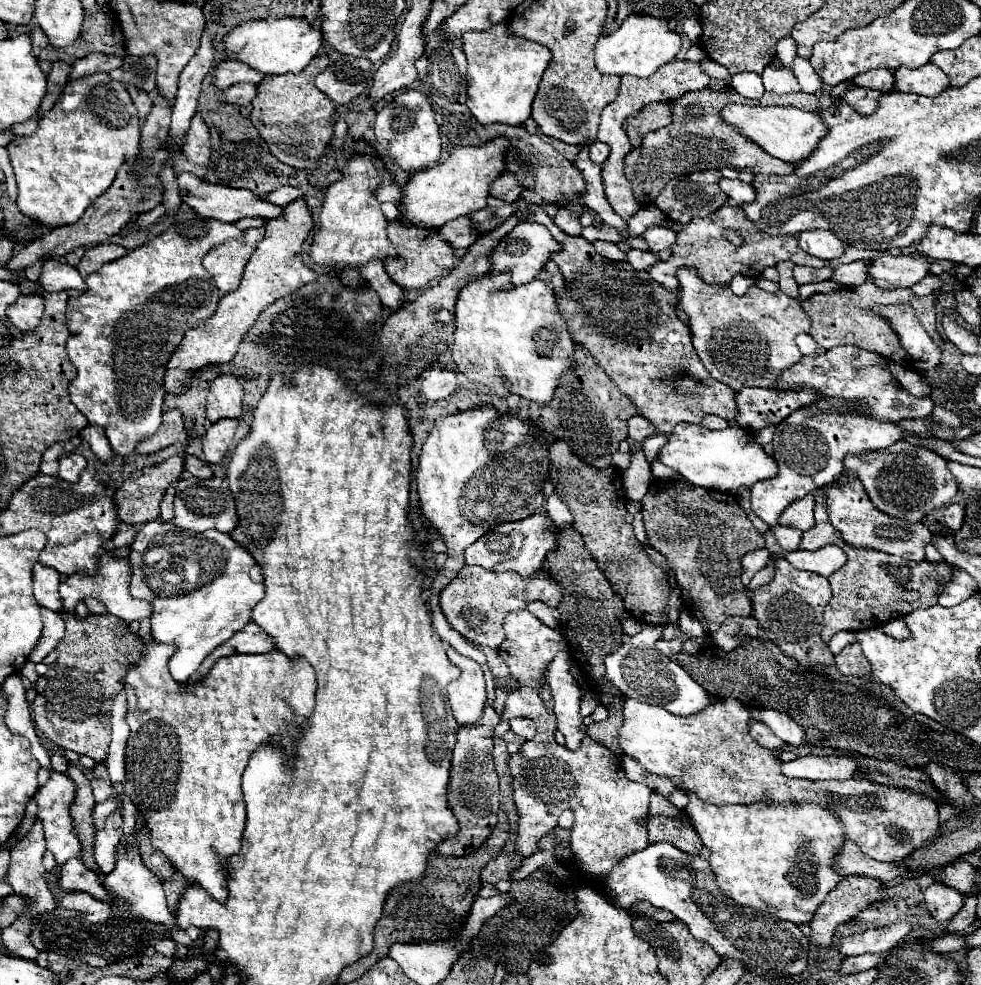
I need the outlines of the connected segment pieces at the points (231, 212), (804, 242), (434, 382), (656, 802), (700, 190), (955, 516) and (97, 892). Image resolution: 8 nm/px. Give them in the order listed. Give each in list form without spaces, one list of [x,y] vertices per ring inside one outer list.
[[[181,173],[177,177],[179,181],[179,193],[181,193],[181,199],[193,207],[199,215],[203,217],[213,217],[213,219],[219,219],[219,221],[239,221],[239,219],[245,219],[245,217],[261,217],[261,219],[271,219],[271,217],[279,217],[283,213],[281,207],[265,201],[265,199],[259,199],[257,195],[253,195],[251,191],[243,191],[243,189],[231,189],[231,187],[223,187],[223,185],[209,185],[201,179],[197,179],[195,175],[191,173]]]
[[[823,229],[799,233],[799,245],[805,253],[819,257],[819,259],[825,259],[825,261],[839,259],[845,251],[845,245],[833,233],[823,231]]]
[[[435,365],[427,377],[421,381],[421,389],[419,389],[419,399],[421,401],[441,401],[445,397],[449,397],[453,391],[457,389],[457,377],[453,371],[449,369],[441,369],[439,365]]]
[[[651,793],[651,803],[649,803],[649,813],[651,815],[663,815],[663,817],[677,817],[679,809],[673,807],[665,797]]]
[[[717,169],[677,177],[665,185],[661,195],[655,199],[655,207],[659,207],[667,215],[667,219],[671,219],[679,225],[687,225],[693,217],[713,215],[719,207],[723,207],[727,203],[727,195],[719,189],[719,179],[721,179],[721,171],[717,171]]]
[[[957,503],[945,507],[945,513],[943,513],[943,521],[947,527],[951,527],[953,531],[961,529],[963,525],[963,519],[965,519],[965,509],[961,509]]]
[[[69,859],[65,865],[59,867],[57,885],[65,891],[85,891],[101,901],[109,901],[109,893],[105,893],[101,879],[93,871],[89,871],[79,859]]]

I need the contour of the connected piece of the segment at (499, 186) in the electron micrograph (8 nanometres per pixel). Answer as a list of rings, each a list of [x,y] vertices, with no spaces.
[[[503,173],[491,183],[489,195],[497,197],[497,199],[505,199],[505,201],[511,203],[511,201],[517,201],[523,195],[523,187],[517,183],[517,179],[513,175]]]

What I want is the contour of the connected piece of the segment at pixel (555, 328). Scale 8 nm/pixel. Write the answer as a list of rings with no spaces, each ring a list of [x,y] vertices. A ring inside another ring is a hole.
[[[497,273],[469,283],[459,293],[455,325],[451,355],[457,369],[469,381],[493,389],[501,399],[515,393],[545,407],[553,399],[559,377],[575,367],[575,343],[557,311],[551,287],[543,281],[511,287],[509,273]]]

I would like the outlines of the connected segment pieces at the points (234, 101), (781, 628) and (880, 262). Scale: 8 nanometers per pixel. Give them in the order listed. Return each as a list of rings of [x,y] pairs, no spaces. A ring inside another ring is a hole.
[[[237,83],[223,91],[223,101],[231,105],[249,105],[255,97],[255,85],[253,83]]]
[[[775,557],[775,577],[771,583],[757,587],[751,593],[753,617],[759,621],[761,637],[775,643],[783,655],[793,659],[801,667],[809,665],[835,665],[835,655],[821,639],[823,609],[831,599],[829,581],[817,573],[801,571],[793,567],[785,557]]]
[[[879,255],[873,259],[869,267],[869,275],[881,289],[899,289],[899,287],[913,287],[923,277],[927,277],[931,261],[925,255]]]

